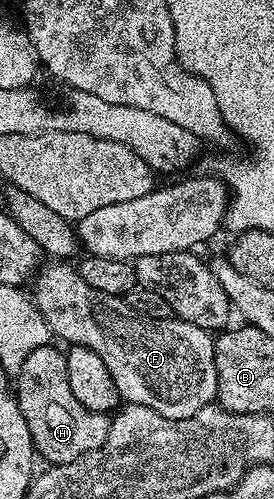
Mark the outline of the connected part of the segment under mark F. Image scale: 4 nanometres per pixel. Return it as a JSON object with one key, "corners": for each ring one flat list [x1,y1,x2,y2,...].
{"corners":[[50,262,46,269,33,277,34,292,32,299,40,310,44,322,51,333,67,345,79,344,88,346,88,350,96,350,108,366,108,374,116,381,119,397,126,404,148,406,148,410,156,410,164,418,179,420,196,414,196,410,215,403,218,395,216,382,216,358,214,357,214,336,207,329,192,326,192,322,184,322,177,318,168,320,151,320,126,305,121,296,104,294,100,290,92,290,84,278,80,278,77,267,70,262]]}

